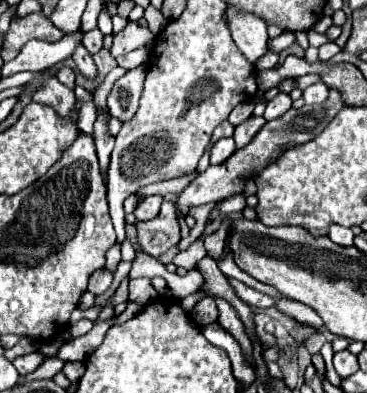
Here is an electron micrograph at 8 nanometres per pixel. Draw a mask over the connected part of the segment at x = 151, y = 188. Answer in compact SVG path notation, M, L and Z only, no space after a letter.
M191 173L187 177L179 177L179 179L171 179L171 181L159 181L159 183L153 183L153 185L147 185L147 187L141 187L137 191L137 195L141 197L149 197L149 195L161 195L161 197L171 197L171 195L177 195L181 189L185 189L193 179L197 177L197 173Z

